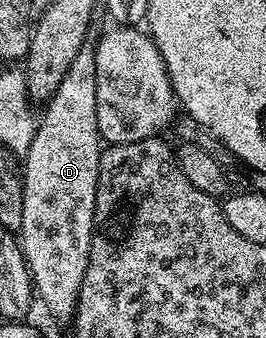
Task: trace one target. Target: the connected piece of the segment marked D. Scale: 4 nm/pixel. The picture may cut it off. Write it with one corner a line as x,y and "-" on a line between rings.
94,20
87,29
87,40
47,101
44,118
42,114
22,166
23,210
18,222
22,228
18,232
21,250
39,301
41,298
58,318
71,319
76,311
95,229
93,214
102,153
97,124
96,42
103,28

